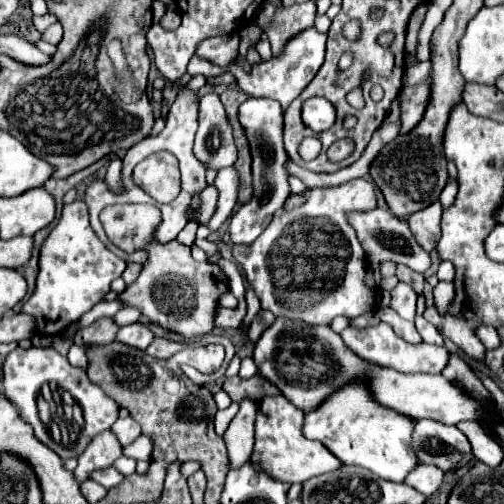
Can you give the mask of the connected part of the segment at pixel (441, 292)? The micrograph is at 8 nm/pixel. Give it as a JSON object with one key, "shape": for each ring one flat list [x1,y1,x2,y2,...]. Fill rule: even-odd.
{"shape":[[440,281,433,289,434,304,441,315,445,315,454,295,453,283]]}

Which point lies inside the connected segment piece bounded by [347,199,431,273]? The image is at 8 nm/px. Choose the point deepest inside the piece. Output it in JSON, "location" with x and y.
{"location":[384,237]}

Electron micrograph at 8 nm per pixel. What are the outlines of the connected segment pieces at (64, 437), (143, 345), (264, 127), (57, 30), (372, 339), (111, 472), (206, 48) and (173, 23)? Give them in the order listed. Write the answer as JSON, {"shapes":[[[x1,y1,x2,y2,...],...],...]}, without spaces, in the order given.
{"shapes":[[[17,347,3,363,3,393,17,407,19,417,33,427,35,437,61,459,79,457,87,443,111,429,119,417,119,405,99,385,87,379,87,371,72,366,55,349]],[[137,321,137,323,121,327,121,331,117,333,117,341,127,343,127,345,137,347,137,349,147,349,149,343,153,341,153,333,145,323]],[[249,97,241,109,239,109,239,121,247,133,249,145,251,145,251,157,253,157,253,183,255,183,255,195,249,203,245,203,233,217,231,217,231,241,239,245,251,245,267,227,273,213,285,203,289,195,287,185,287,171,285,171,285,159,287,151,283,147,283,111,279,101,275,99,255,99]],[[57,22,51,25,51,27,47,29,47,31,44,31,44,33,41,35,41,40,57,47,62,37,63,37,63,28,61,24]],[[383,321,379,325,375,325,375,327,369,327,369,329,347,327,339,335,341,335,343,343,347,345,347,349,353,351,357,357,361,357,361,359,365,359,369,363,381,365,381,367,397,369,401,373,429,373,429,375,439,375,445,369,445,365,449,361,449,355,451,355,447,347,437,347,437,345,427,345,427,343,411,345,411,343,399,339,395,335,395,331,391,329,391,325,387,325]],[[107,467,107,469,101,469,101,471,91,473,91,479,97,481,97,483,101,483,105,489,111,489,111,487,123,483,125,477,115,467]],[[233,33,233,35,219,35,219,37,205,39,199,45,197,55,209,59,215,65,225,67,225,65,237,61,237,57,239,57,237,47,239,47,239,35,237,33]],[[167,5,167,11,165,15,161,17,161,27,166,30,176,30,181,23,181,15,177,11,175,5]]]}

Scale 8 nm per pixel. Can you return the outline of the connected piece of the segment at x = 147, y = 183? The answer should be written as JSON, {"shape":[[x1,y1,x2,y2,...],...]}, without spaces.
{"shape":[[157,151,143,159,135,167,133,179,159,203,171,203,179,195,179,167,169,151]]}

